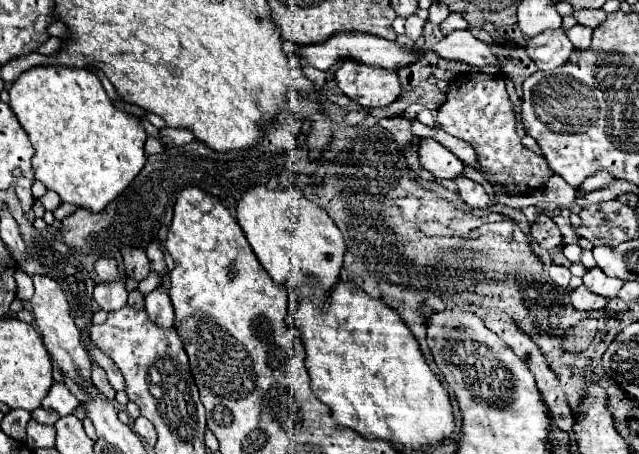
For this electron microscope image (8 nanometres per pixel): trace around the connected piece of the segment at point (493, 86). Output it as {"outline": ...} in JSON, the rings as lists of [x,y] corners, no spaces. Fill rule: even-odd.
{"outline":[[[464,73],[464,75],[458,75],[450,81],[450,87],[448,87],[448,93],[446,93],[446,103],[438,109],[438,115],[436,115],[436,121],[438,121],[438,127],[444,129],[446,133],[458,137],[458,139],[464,139],[468,141],[478,157],[480,157],[480,165],[485,172],[485,178],[490,182],[492,179],[495,183],[504,185],[504,189],[510,193],[510,195],[524,195],[524,193],[532,193],[536,189],[540,189],[544,185],[544,181],[548,181],[548,177],[552,175],[546,159],[542,155],[536,155],[534,151],[526,149],[522,145],[522,139],[518,137],[516,133],[516,117],[512,113],[512,107],[510,107],[510,99],[508,99],[508,93],[506,93],[506,75],[500,73],[500,75],[486,75],[486,73]],[[516,173],[518,173],[518,179],[524,181],[524,185],[516,185],[514,187],[514,181],[516,179]]]}

